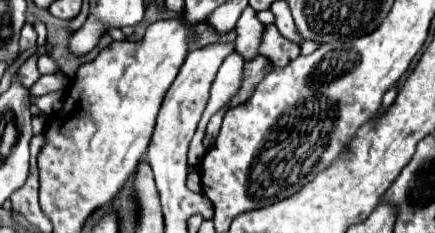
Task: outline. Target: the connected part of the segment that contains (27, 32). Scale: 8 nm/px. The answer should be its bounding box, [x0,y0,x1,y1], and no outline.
[20,24,38,52]

